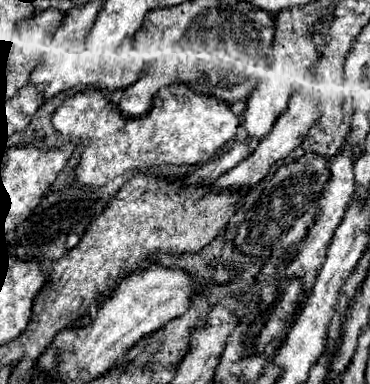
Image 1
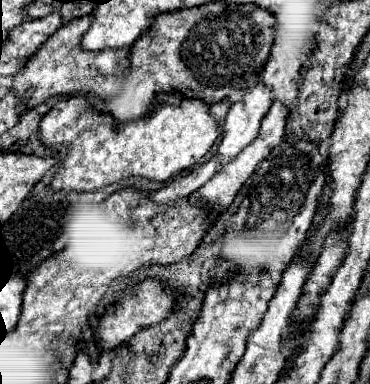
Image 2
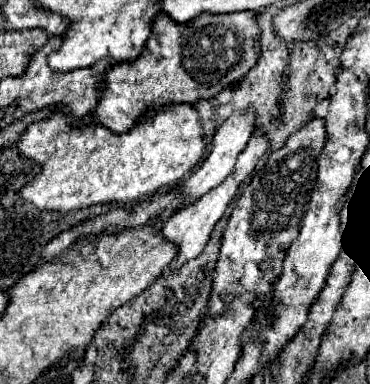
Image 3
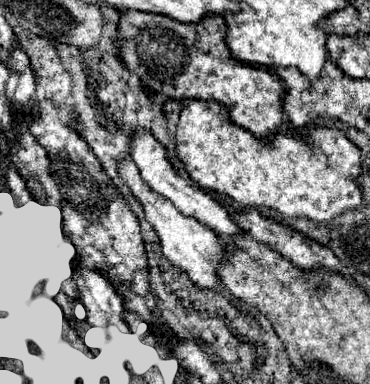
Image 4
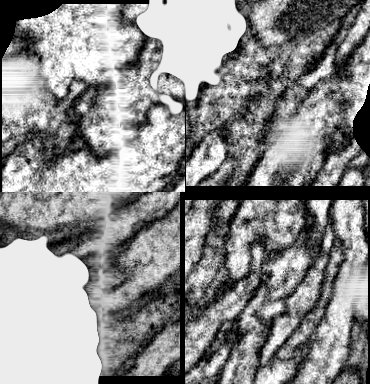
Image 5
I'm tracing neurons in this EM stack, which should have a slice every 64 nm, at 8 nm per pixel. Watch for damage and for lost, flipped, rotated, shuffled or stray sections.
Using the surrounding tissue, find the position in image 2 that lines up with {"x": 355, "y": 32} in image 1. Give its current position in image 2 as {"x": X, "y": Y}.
{"x": 359, "y": 30}

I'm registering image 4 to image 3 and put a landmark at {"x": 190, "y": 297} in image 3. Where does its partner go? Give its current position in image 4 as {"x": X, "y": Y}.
{"x": 179, "y": 298}

